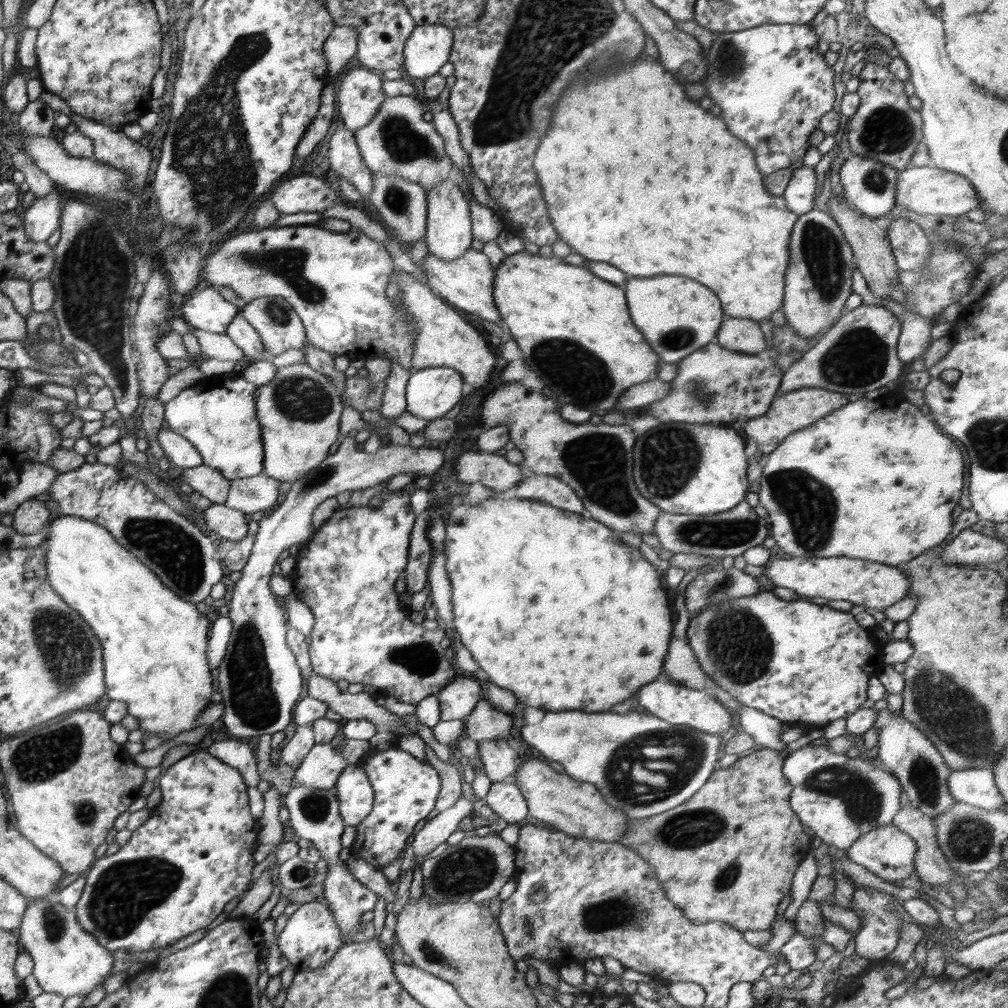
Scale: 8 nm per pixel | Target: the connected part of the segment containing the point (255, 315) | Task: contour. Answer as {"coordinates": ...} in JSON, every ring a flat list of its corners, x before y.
{"coordinates":[[264,295,252,299,240,310,240,314,248,320,248,324,256,330,264,345,264,357,262,360,270,360,291,348,303,348,306,342,306,328,296,311,284,297]]}

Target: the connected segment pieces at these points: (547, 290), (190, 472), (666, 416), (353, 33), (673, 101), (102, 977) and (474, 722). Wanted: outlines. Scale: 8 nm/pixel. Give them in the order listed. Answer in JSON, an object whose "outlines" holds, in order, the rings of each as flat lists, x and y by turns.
{"outlines":[[[528,251,506,255,495,271,496,278,492,284,494,303,510,335,524,353,526,364,538,376,548,380,558,396,572,398,558,400,558,405,568,404,593,414,604,414,616,406,628,388,658,377,658,366,662,362,632,322,624,287,594,276,586,267,565,263,554,256,530,254]],[[201,465,194,469,184,469,181,477,195,492,212,503,223,504,227,500,230,481,214,468]],[[717,342,707,344,677,362,677,376,670,381,672,390,658,402,648,404,646,414,664,422,732,422,753,419,768,412,777,397,782,370,764,354,739,353]],[[335,26,326,42,324,42,324,57,326,57,326,74,331,80,336,80,341,68,356,54,359,32,352,26]],[[640,58,630,62,620,70,608,72,608,76,590,78,588,82,580,82,568,88,558,102,552,118,552,128,548,130,544,142,536,147,533,153,532,168,536,171,537,180,542,187,542,196,546,201,547,211,557,231,559,239,570,244,573,252,581,254,603,264,616,266,632,276,654,276,654,274,670,274,686,276,698,280,708,286,718,296,723,314,730,318,748,318,750,320,766,320,776,310,783,308,785,280,784,276,790,264,788,244,794,224,799,215,785,206,782,196,770,194,764,187,762,172,758,170,752,149,726,130,724,122,712,114,708,114,698,104,690,102,684,94,684,85,680,85,668,72,659,58]],[[40,898,32,900,28,904,16,935,20,938,20,942,24,945,30,959,32,959,32,976,38,981,44,992,62,994,64,998,70,998,70,996,76,996,76,994,86,996,89,992,95,991,96,988,108,982,115,966,114,958,112,958,108,949,103,948,91,932,88,932,79,924,78,918,75,916,75,908,64,907,55,899]],[[486,698,478,702,475,710,466,717,466,720,468,720,465,724,467,737,477,743,496,740,496,738,506,739,510,736,512,718,506,716,504,711,492,707]]]}

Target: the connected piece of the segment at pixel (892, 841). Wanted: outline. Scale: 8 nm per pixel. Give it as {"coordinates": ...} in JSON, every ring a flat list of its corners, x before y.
{"coordinates":[[886,824,886,826,876,826,868,834,860,836,845,853,854,864,861,864,874,876,889,883,900,884,902,880,916,873,914,866,916,850,918,850,918,845,911,836,893,824]]}

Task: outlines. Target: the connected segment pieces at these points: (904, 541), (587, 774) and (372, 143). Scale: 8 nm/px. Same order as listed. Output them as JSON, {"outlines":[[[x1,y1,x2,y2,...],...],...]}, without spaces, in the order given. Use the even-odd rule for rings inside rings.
{"outlines":[[[864,397,858,402,848,402,842,408,827,414,807,428,789,435,774,451,769,452,766,466,760,478,759,505,768,511,768,522,771,536,786,554,798,558,830,558,844,556,849,559,862,559,881,562,887,566,900,566,908,560,920,556,939,544,952,532,954,520,952,512,958,505,964,488,964,456,960,450,942,433,935,421,930,421,918,405,904,402,896,408,884,408,882,402]],[[580,710,548,712,542,718,542,722,524,726,522,738,532,750,539,750,545,756,546,762,555,760,564,766,565,772,570,777,596,785,606,803,620,809,630,819,654,816,690,799,717,769,720,758,718,752,722,748,720,733,710,734,688,726,672,725,651,713,638,714,638,712,628,714,614,712,588,714]],[[386,97,376,116,364,128,354,132,354,138,364,164,373,173,416,182,428,193,450,178,453,164,440,133,436,132,432,122,422,118,425,112,424,104,416,97]]]}

